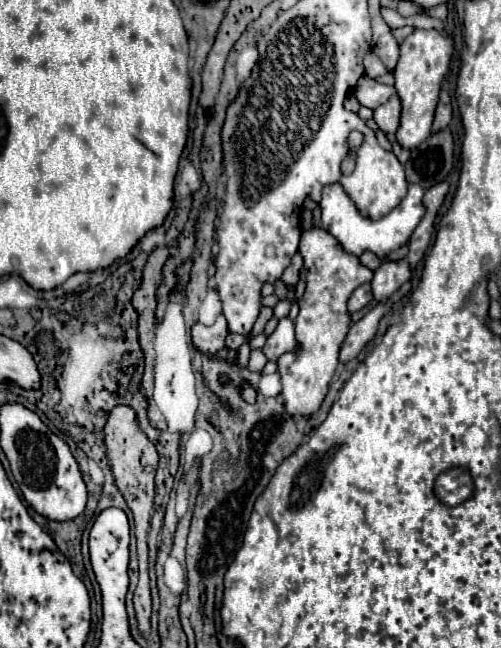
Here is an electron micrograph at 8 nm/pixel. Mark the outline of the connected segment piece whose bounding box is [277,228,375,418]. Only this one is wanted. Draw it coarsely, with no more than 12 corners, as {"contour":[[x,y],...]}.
{"contour":[[323,228],[301,234],[307,290],[295,354],[277,360],[291,416],[325,400],[351,320],[373,280]]}

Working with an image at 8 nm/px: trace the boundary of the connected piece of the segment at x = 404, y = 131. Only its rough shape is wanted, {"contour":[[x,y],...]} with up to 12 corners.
{"contour":[[415,30],[393,70],[405,150],[431,134],[453,42]]}

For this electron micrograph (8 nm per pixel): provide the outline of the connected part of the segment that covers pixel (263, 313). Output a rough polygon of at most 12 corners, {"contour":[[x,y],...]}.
{"contour":[[261,306],[259,318],[247,340],[261,334],[267,320],[273,316],[269,306]]}

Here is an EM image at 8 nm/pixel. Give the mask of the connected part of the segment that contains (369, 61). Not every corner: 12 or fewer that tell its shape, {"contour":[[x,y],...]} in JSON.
{"contour":[[369,50],[363,58],[365,75],[387,73],[379,56]]}

